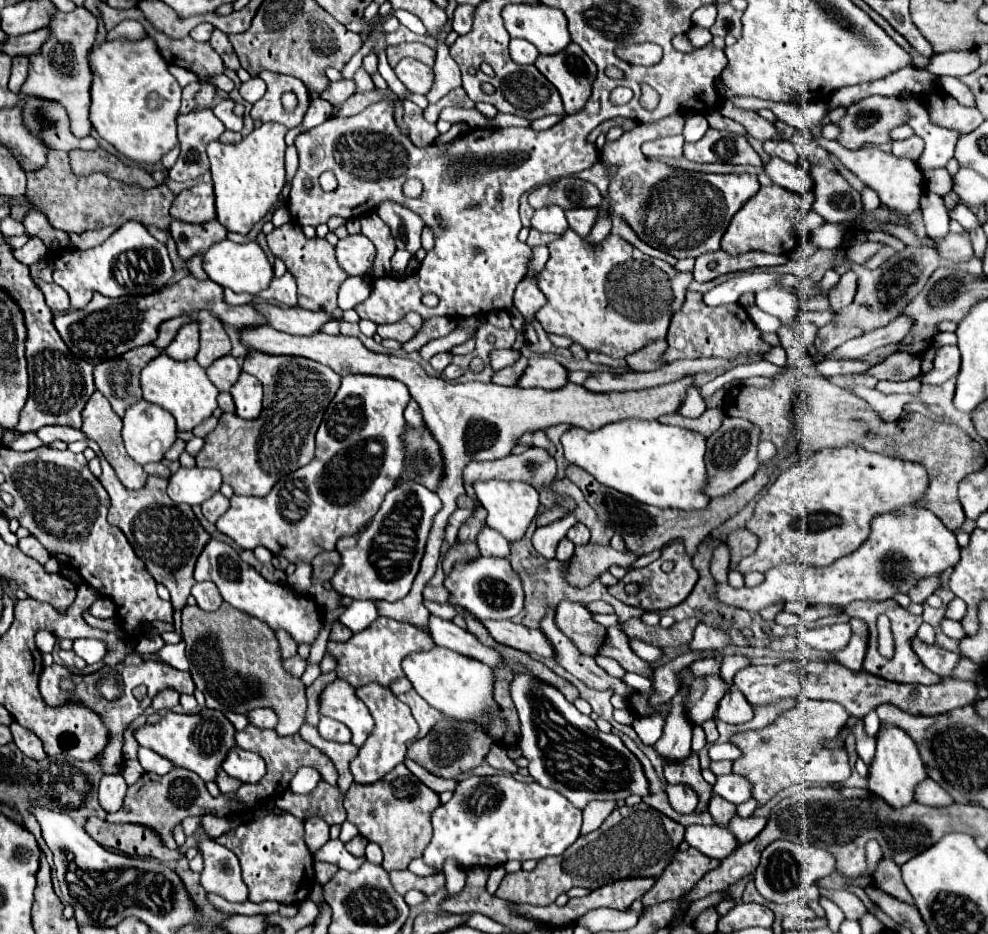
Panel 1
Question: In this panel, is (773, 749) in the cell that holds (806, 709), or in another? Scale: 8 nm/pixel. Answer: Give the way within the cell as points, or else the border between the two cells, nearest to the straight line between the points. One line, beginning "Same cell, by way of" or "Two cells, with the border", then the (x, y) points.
Same cell, by way of (800, 736)

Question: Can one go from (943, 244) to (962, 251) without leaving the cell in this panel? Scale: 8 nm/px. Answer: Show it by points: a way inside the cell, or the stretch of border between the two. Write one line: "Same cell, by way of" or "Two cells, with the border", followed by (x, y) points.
Same cell, by way of (953, 245)

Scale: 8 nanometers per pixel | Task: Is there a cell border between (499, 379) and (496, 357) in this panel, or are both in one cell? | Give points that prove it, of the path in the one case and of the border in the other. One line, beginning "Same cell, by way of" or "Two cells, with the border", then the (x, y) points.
Two cells, with the border (495, 371), (499, 371), (504, 367), (509, 367), (511, 364), (517, 363), (520, 360), (520, 357), (523, 356)

